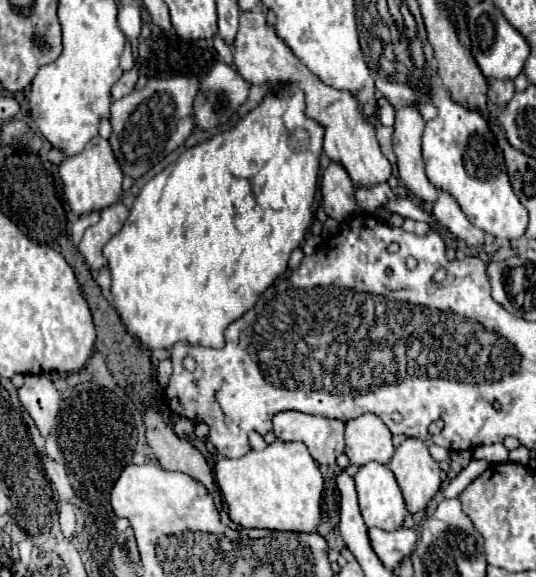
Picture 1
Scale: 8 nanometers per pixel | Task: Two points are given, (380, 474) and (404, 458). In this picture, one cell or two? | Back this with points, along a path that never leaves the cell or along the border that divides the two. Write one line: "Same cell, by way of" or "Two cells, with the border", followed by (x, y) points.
Two cells, with the border (388, 464), (389, 469), (393, 471), (393, 475), (395, 475), (395, 479), (397, 480), (399, 487), (401, 488), (408, 513)

